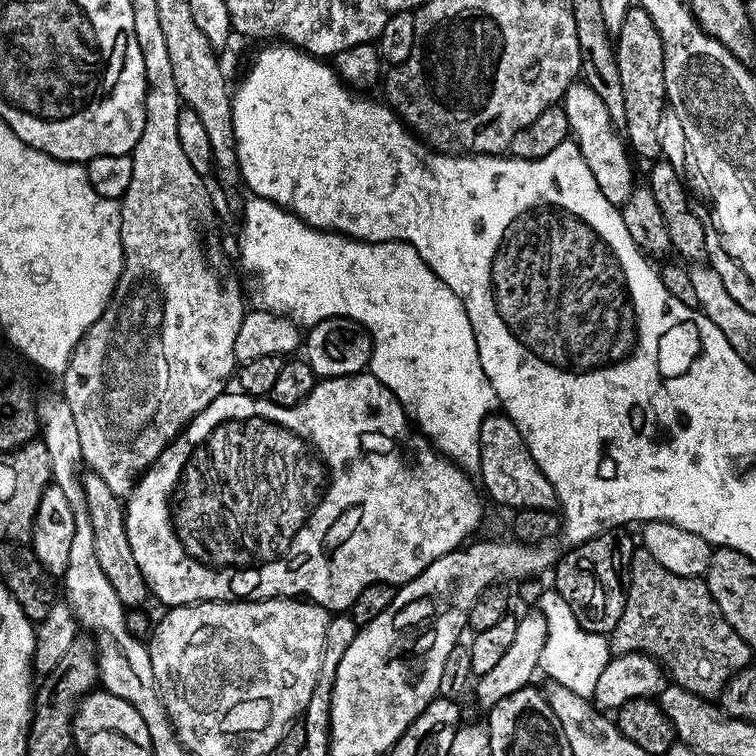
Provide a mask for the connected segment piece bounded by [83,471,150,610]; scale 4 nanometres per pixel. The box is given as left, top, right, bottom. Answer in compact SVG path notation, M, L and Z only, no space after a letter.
M89 471L87 475L83 477L84 493L90 510L90 522L94 526L94 550L98 554L98 566L102 566L106 578L110 578L110 586L114 586L114 594L118 594L125 609L139 609L143 605L140 603L149 599L150 593L148 583L144 581L142 570L134 558L134 550L130 550L130 538L124 525L125 505L121 497L115 496L106 482L98 478L96 472Z

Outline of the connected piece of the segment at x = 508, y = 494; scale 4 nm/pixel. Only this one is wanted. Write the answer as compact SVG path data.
M493 414L482 422L480 431L480 467L478 469L479 483L484 483L483 491L488 491L487 499L496 504L505 504L511 510L529 508L530 510L549 510L557 507L554 486L538 470L538 462L530 454L522 434L518 434L518 426L508 416Z

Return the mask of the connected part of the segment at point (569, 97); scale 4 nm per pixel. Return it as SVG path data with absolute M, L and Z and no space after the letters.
M577 82L568 88L562 106L566 110L571 135L580 148L582 158L586 158L586 166L590 166L590 174L594 174L594 182L598 182L598 190L602 190L602 194L606 194L612 204L624 205L634 189L632 164L628 161L630 152L625 137L618 131L617 125L612 123L602 98L598 98L598 94L594 94L588 84Z

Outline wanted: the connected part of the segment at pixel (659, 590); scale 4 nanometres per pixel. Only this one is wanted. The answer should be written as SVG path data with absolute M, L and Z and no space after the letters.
M643 546L637 547L630 558L630 582L626 594L626 606L622 618L614 626L608 636L608 647L615 655L641 652L660 663L660 667L670 677L671 683L690 690L690 694L698 694L705 698L719 697L729 678L738 674L753 663L754 652L748 643L736 633L734 626L726 622L722 610L718 610L718 602L708 589L708 583L699 576L683 576L673 574L661 566Z

